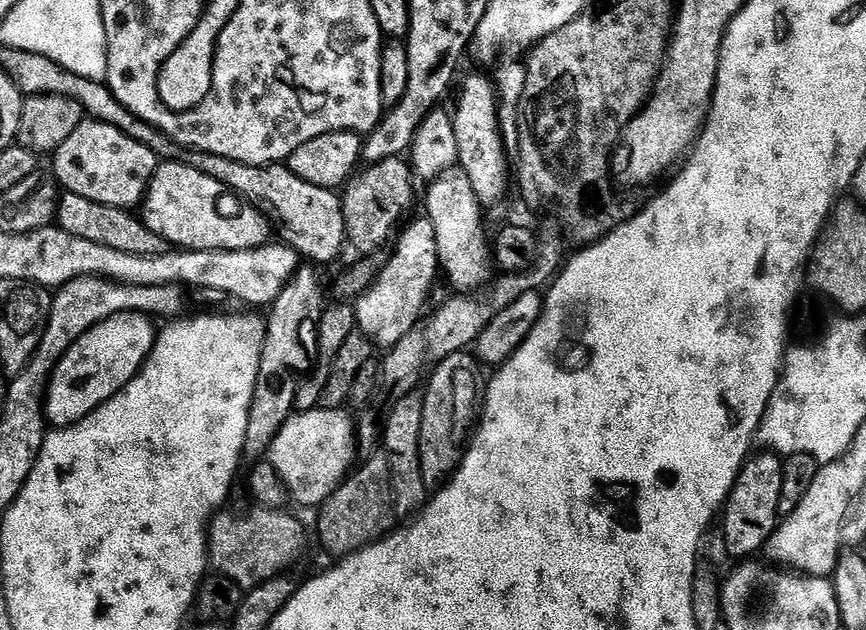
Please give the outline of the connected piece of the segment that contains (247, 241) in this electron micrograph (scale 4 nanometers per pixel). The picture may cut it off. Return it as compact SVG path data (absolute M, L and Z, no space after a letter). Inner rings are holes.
M164 162L156 169L155 178L148 188L146 197L146 223L150 230L154 230L156 236L161 236L169 245L189 252L237 252L238 250L250 250L251 248L263 248L269 243L272 228L268 225L269 217L257 205L251 202L238 202L232 208L232 213L227 216L220 209L220 199L226 195L225 185L215 180L210 174L204 174L187 162Z

